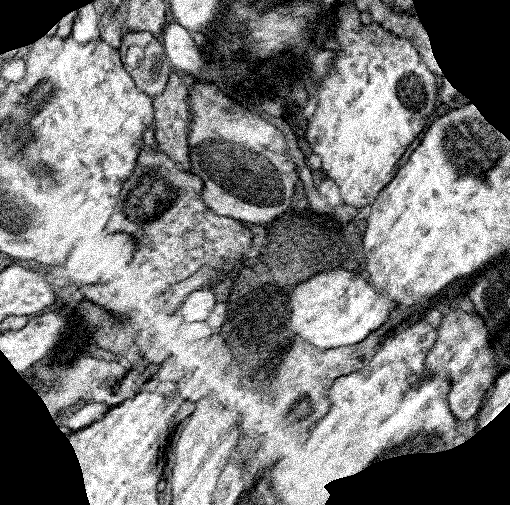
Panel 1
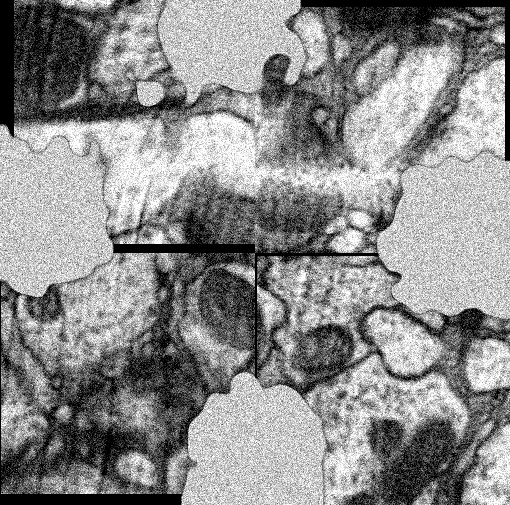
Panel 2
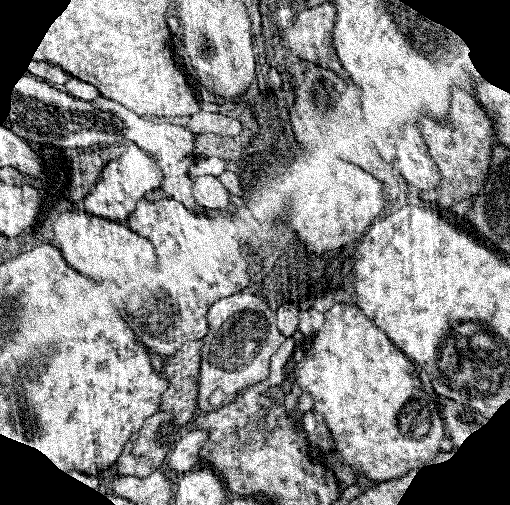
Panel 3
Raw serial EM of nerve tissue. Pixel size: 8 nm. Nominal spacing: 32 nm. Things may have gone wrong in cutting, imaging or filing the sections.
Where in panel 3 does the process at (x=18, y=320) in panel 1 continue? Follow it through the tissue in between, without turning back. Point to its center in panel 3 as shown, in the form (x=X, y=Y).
(x=5, y=174)

